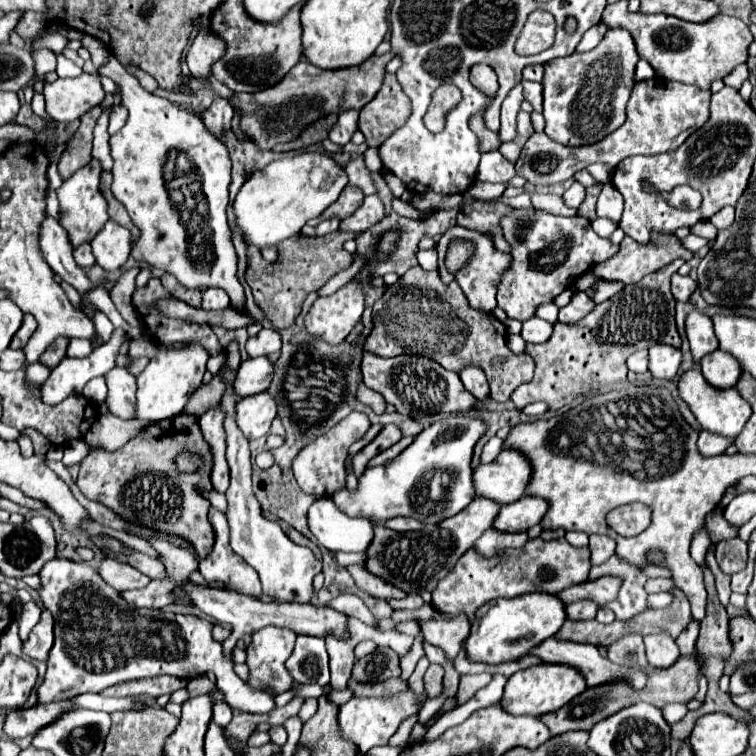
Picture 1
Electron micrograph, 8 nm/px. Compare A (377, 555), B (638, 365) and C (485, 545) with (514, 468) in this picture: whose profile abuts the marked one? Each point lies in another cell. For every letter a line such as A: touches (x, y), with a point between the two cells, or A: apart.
A: touches (490, 499)
B: apart
C: apart

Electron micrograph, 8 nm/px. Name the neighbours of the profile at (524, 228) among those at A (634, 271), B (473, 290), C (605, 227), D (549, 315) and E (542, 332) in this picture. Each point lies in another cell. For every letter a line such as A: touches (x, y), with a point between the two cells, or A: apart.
A: touches (606, 259)
B: touches (500, 278)
C: touches (596, 232)
D: touches (541, 305)
E: touches (529, 318)

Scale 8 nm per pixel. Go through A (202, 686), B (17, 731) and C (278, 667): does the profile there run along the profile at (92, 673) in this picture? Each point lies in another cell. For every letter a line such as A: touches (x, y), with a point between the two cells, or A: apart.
A: touches (221, 692)
B: touches (54, 701)
C: touches (259, 688)

